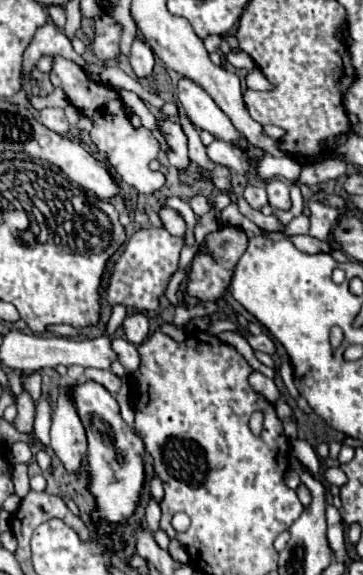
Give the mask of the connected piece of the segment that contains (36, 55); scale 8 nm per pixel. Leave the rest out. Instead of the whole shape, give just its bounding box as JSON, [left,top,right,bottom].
[23,22,85,72]

